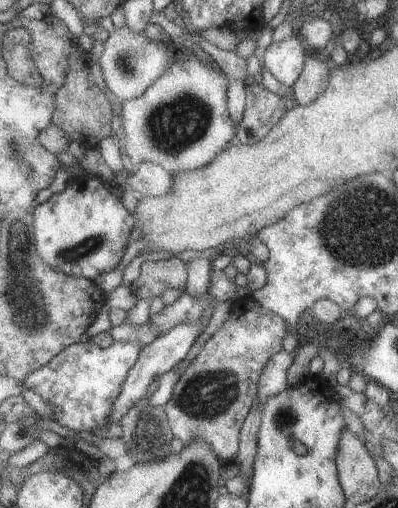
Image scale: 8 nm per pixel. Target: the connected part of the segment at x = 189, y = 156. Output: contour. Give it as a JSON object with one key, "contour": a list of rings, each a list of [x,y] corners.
{"contour":[[[192,53],[173,58],[173,61],[161,72],[161,75],[154,80],[148,88],[145,88],[139,97],[121,101],[121,119],[124,139],[120,140],[120,143],[124,147],[125,153],[129,158],[129,169],[135,169],[142,161],[159,164],[162,168],[169,170],[171,173],[175,173],[176,171],[191,171],[208,164],[217,154],[220,154],[235,140],[236,126],[234,126],[227,111],[226,89],[227,78],[219,68],[213,69],[208,63],[198,60]]]}

